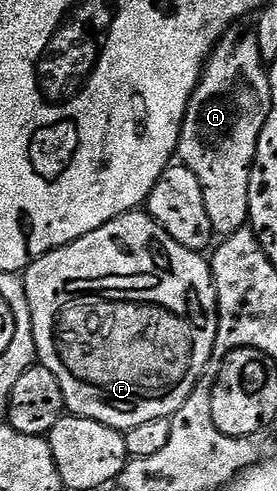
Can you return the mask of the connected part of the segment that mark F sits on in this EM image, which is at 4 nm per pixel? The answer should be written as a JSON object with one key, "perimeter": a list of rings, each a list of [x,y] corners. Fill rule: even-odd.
{"perimeter":[[[145,211],[124,213],[111,219],[103,227],[67,243],[50,253],[44,253],[24,270],[23,284],[31,311],[31,327],[37,348],[36,360],[59,379],[66,410],[74,417],[90,417],[112,429],[127,430],[139,427],[139,423],[151,423],[151,419],[172,418],[179,407],[191,395],[198,379],[204,375],[207,363],[213,354],[217,338],[217,292],[213,286],[213,270],[201,253],[192,253],[183,247],[157,221]]]}

